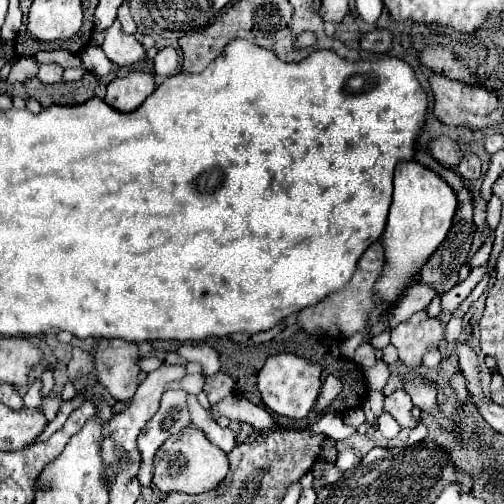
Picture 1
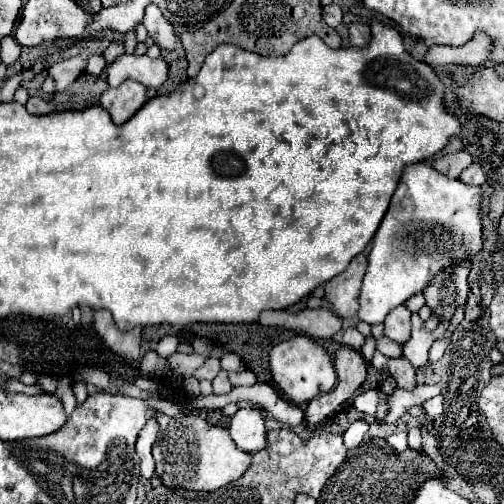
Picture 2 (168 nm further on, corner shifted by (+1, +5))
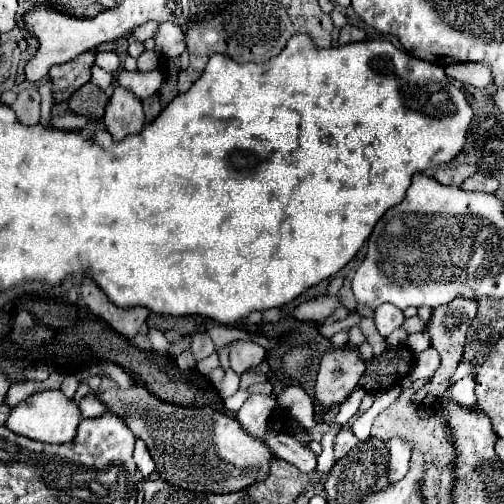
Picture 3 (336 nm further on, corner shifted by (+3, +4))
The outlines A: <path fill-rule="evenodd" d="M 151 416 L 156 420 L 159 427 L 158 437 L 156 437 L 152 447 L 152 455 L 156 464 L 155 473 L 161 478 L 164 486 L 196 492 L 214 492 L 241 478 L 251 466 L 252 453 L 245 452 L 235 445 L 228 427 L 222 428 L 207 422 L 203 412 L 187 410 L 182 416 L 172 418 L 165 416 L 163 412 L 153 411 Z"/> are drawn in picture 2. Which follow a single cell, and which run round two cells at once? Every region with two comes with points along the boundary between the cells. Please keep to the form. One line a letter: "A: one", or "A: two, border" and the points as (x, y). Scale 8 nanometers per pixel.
A: one

